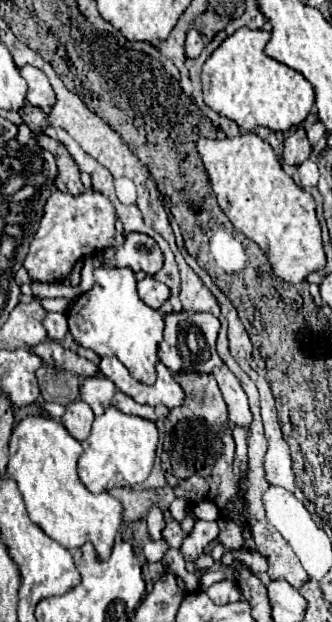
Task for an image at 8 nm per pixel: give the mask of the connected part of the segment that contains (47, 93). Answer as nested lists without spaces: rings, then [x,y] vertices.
[[[34,66],[20,68],[22,78],[28,82],[28,102],[42,110],[50,110],[56,104],[56,94],[46,78],[46,74]]]

